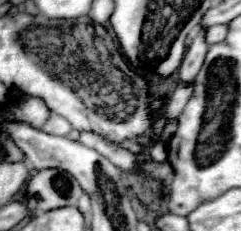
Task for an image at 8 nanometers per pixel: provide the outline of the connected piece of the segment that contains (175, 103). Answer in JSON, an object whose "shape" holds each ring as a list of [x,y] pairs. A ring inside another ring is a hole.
{"shape":[[[177,86],[173,90],[173,94],[171,94],[171,98],[169,98],[167,106],[165,106],[165,112],[163,112],[167,122],[175,122],[179,118],[181,110],[183,110],[185,102],[191,98],[191,94],[193,94],[193,86]]]}

